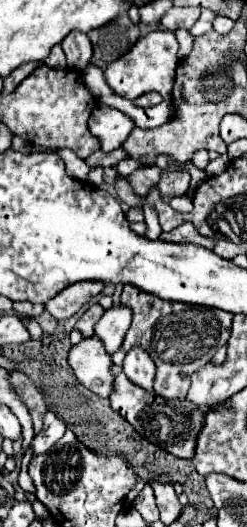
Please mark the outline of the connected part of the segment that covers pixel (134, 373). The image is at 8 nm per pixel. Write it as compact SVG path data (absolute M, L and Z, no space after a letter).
M142 348L130 350L124 358L124 374L130 378L130 382L150 392L154 384L154 376L156 376L154 360Z

